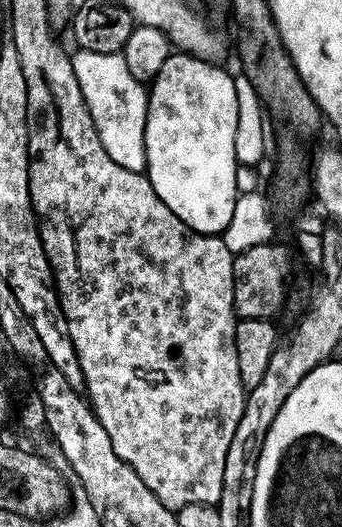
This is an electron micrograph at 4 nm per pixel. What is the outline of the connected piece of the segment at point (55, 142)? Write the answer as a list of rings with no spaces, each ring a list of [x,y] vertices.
[[[70,67],[64,69],[56,69],[51,73],[48,69],[31,70],[28,73],[28,95],[40,105],[44,105],[44,146],[40,149],[40,161],[33,160],[30,165],[30,188],[32,191],[32,203],[38,210],[39,216],[42,218],[40,225],[40,238],[44,244],[44,256],[48,259],[48,265],[52,269],[52,281],[54,288],[58,294],[58,305],[62,310],[62,321],[66,326],[66,332],[72,346],[78,357],[78,363],[82,367],[82,375],[84,376],[83,392],[86,394],[87,400],[92,406],[92,412],[96,418],[102,423],[102,427],[106,431],[106,435],[110,435],[110,443],[114,447],[114,451],[118,455],[118,459],[122,459],[133,471],[138,475],[138,479],[142,479],[142,483],[146,483],[146,487],[150,487],[150,491],[158,499],[158,503],[162,503],[170,510],[178,510],[186,507],[190,503],[202,503],[203,505],[216,505],[222,495],[222,487],[224,486],[224,472],[226,471],[226,457],[230,451],[230,445],[238,431],[238,425],[244,414],[244,404],[246,402],[246,390],[242,383],[242,375],[238,373],[238,351],[236,350],[236,322],[238,320],[235,309],[230,307],[229,293],[230,282],[232,281],[232,259],[234,254],[226,247],[223,236],[213,235],[210,233],[195,233],[182,219],[178,219],[178,215],[174,215],[174,211],[170,211],[170,207],[166,207],[166,203],[162,203],[162,199],[158,199],[158,195],[154,191],[154,187],[147,179],[144,173],[135,173],[126,167],[122,167],[118,163],[114,163],[114,159],[110,159],[110,155],[106,155],[106,147],[102,147],[102,139],[98,135],[98,131],[91,127],[85,129],[68,129],[68,125],[64,122],[64,105],[76,104],[77,107],[83,106],[84,96],[80,90],[78,79],[74,75],[74,71]]]

